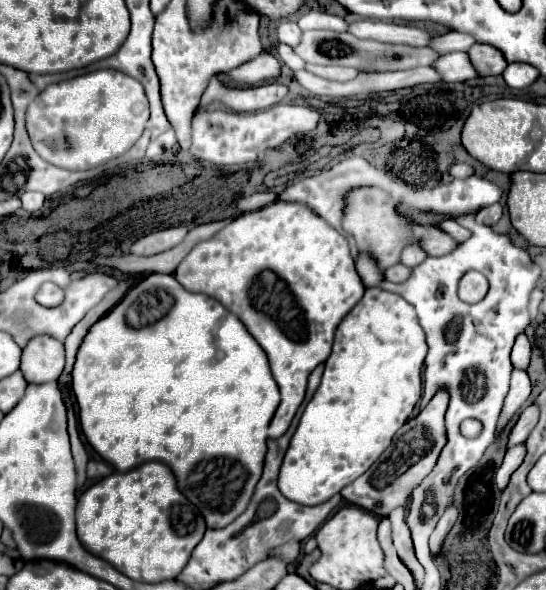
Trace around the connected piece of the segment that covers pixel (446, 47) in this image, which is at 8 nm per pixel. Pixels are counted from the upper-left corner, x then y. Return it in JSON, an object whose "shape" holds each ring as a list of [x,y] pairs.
{"shape":[[[448,31],[446,35],[434,37],[428,47],[436,49],[436,51],[440,51],[440,55],[444,55],[444,53],[452,53],[452,51],[468,51],[472,47],[472,43],[474,43],[472,35]]]}

